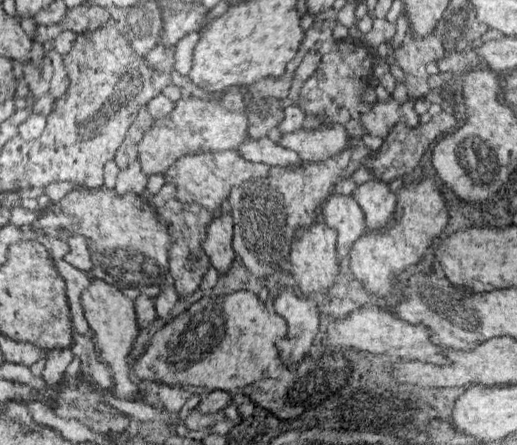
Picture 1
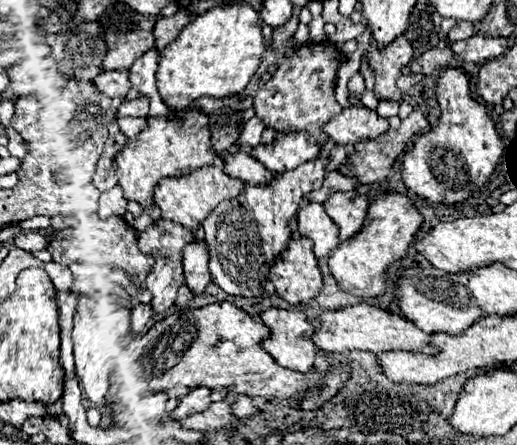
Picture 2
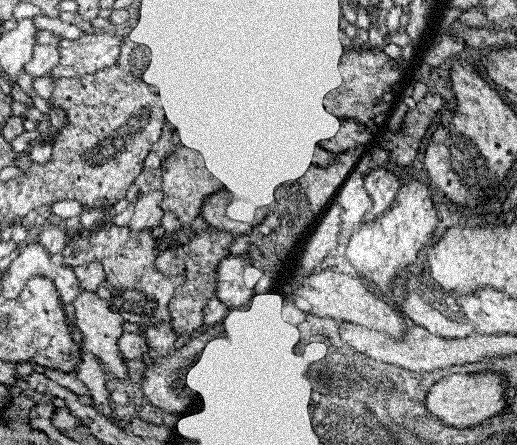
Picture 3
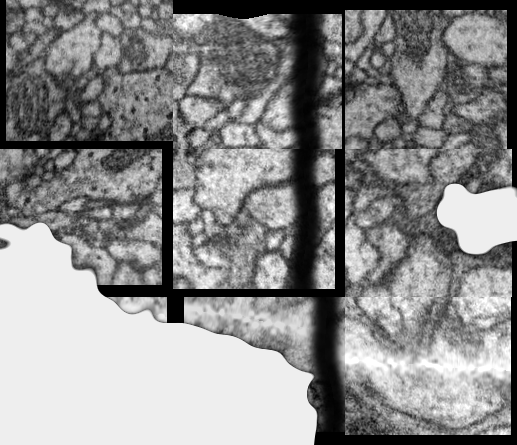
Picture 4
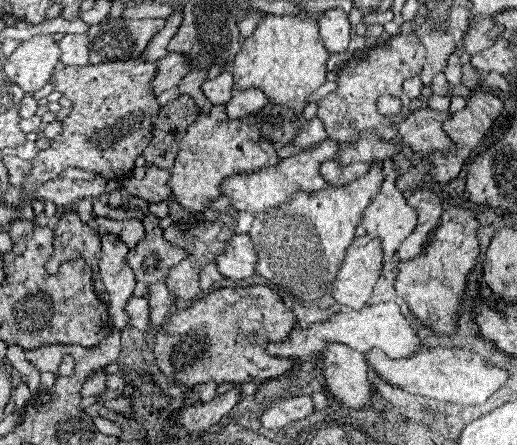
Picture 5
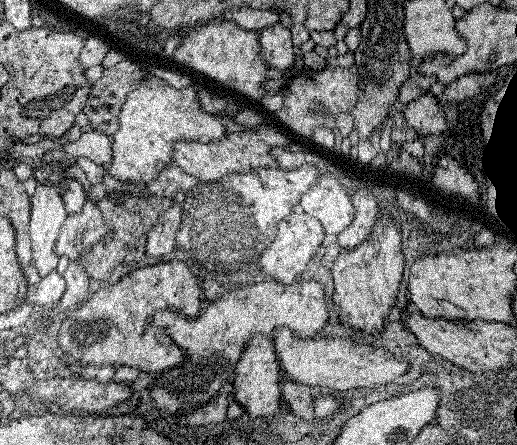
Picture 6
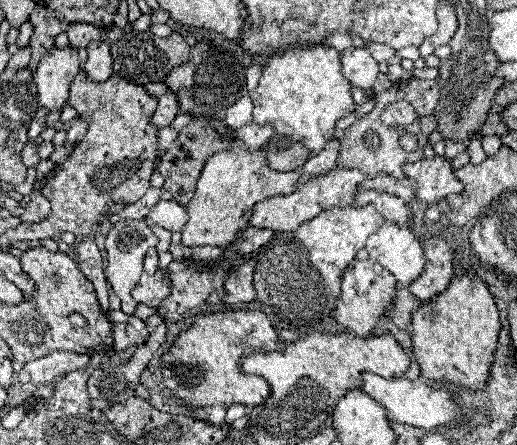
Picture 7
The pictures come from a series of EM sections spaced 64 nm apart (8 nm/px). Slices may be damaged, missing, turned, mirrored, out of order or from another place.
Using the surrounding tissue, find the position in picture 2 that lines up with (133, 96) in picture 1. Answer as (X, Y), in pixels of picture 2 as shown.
(95, 124)

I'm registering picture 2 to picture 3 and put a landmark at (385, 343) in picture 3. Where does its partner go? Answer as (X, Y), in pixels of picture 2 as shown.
(403, 364)

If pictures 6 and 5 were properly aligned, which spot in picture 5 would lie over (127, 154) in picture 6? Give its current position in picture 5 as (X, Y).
(186, 191)

